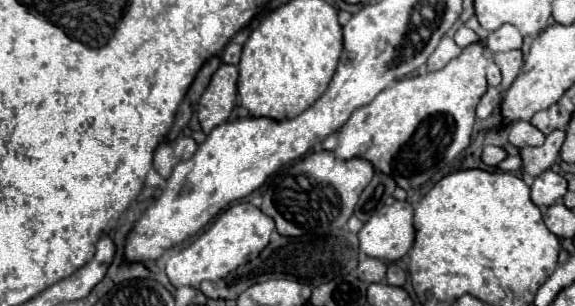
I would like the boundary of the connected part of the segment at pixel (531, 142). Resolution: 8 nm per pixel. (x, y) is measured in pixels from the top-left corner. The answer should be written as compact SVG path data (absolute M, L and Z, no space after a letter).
M517 121L513 123L511 131L509 131L509 143L515 145L515 147L537 147L545 141L545 135L533 127L531 123L527 121Z

